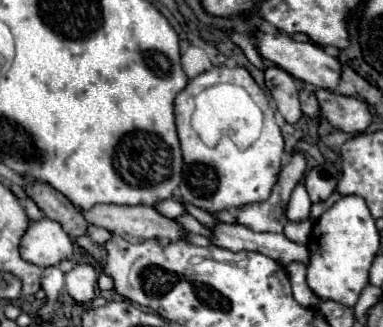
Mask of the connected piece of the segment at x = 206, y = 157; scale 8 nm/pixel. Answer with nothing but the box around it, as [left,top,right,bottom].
[174,66,284,212]

